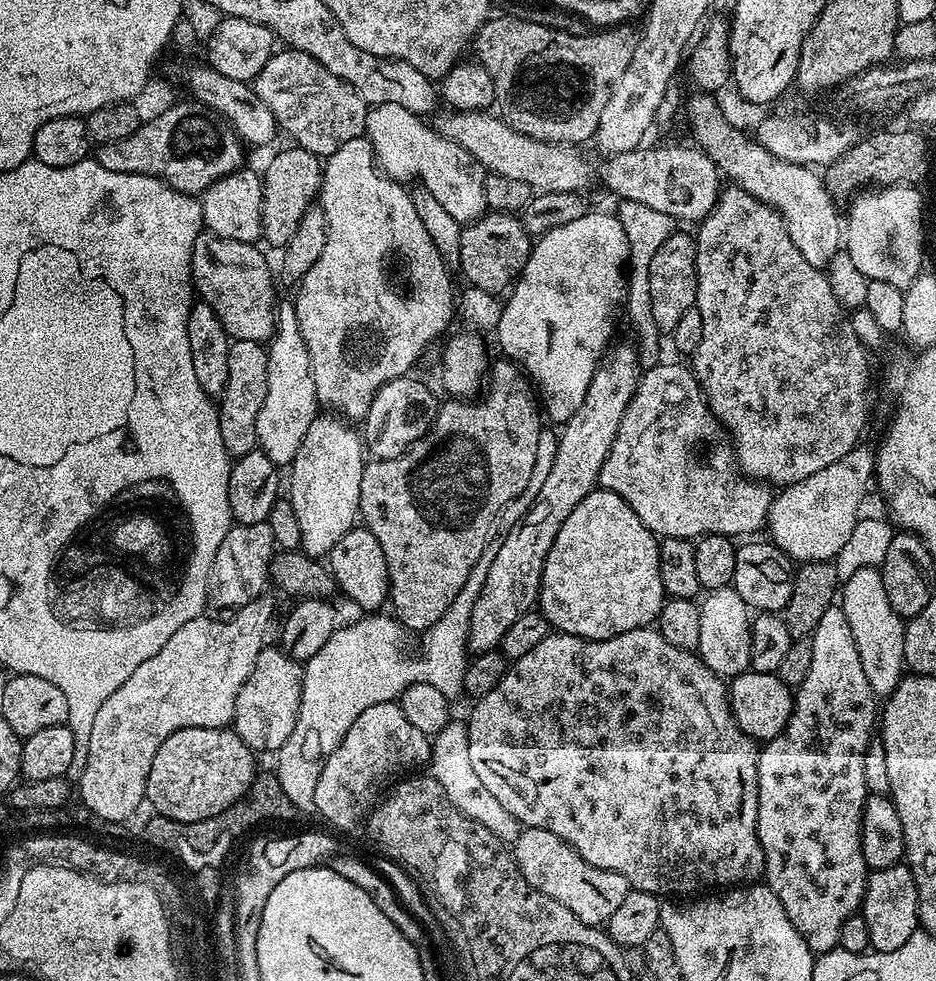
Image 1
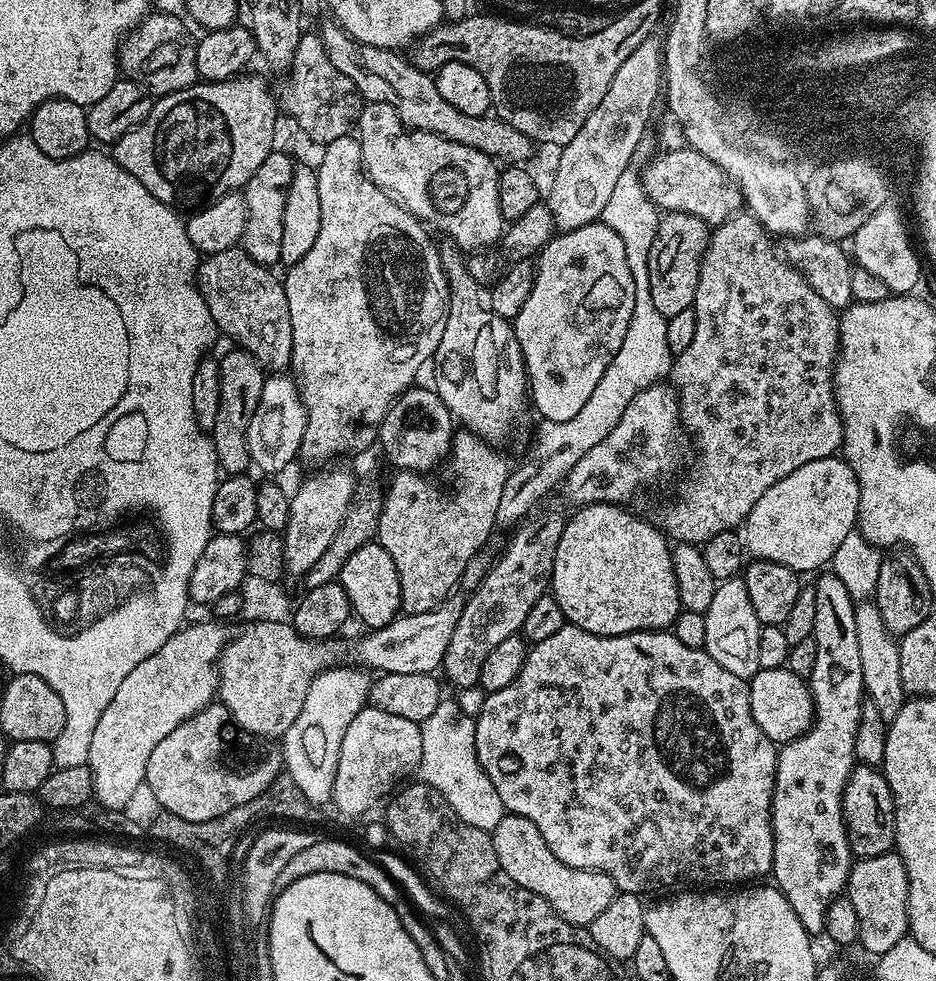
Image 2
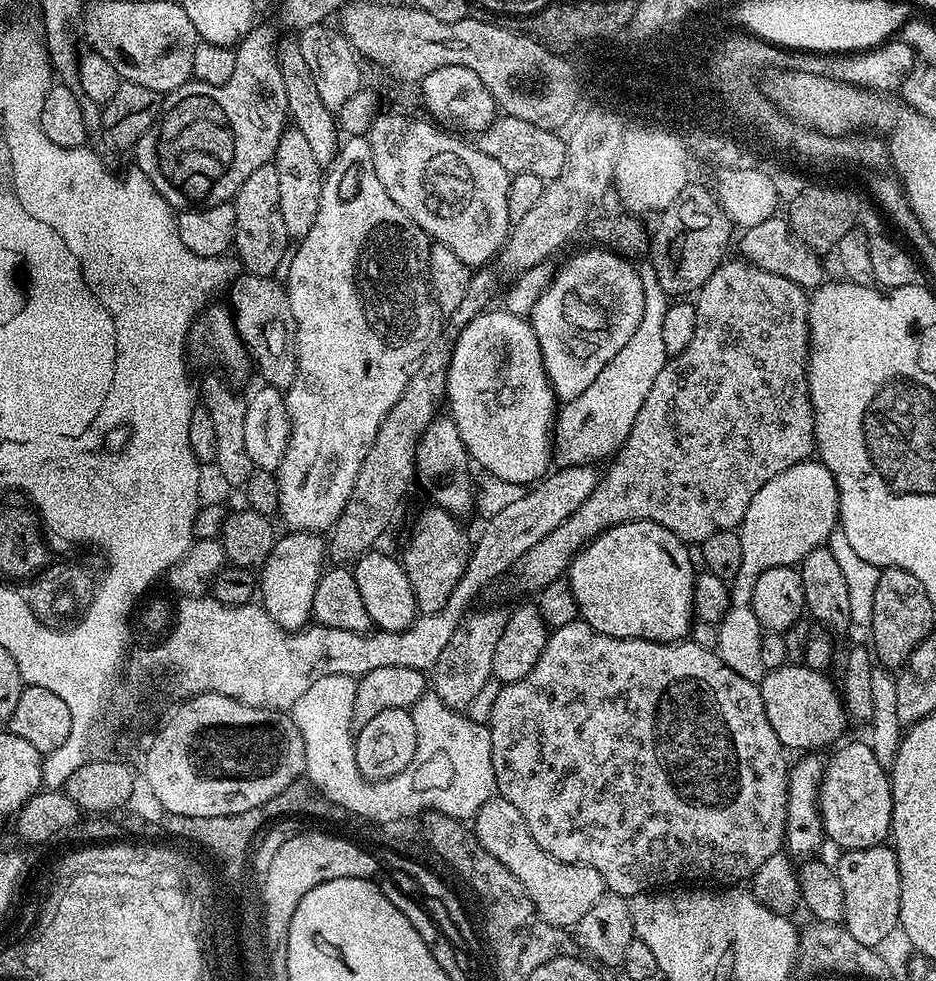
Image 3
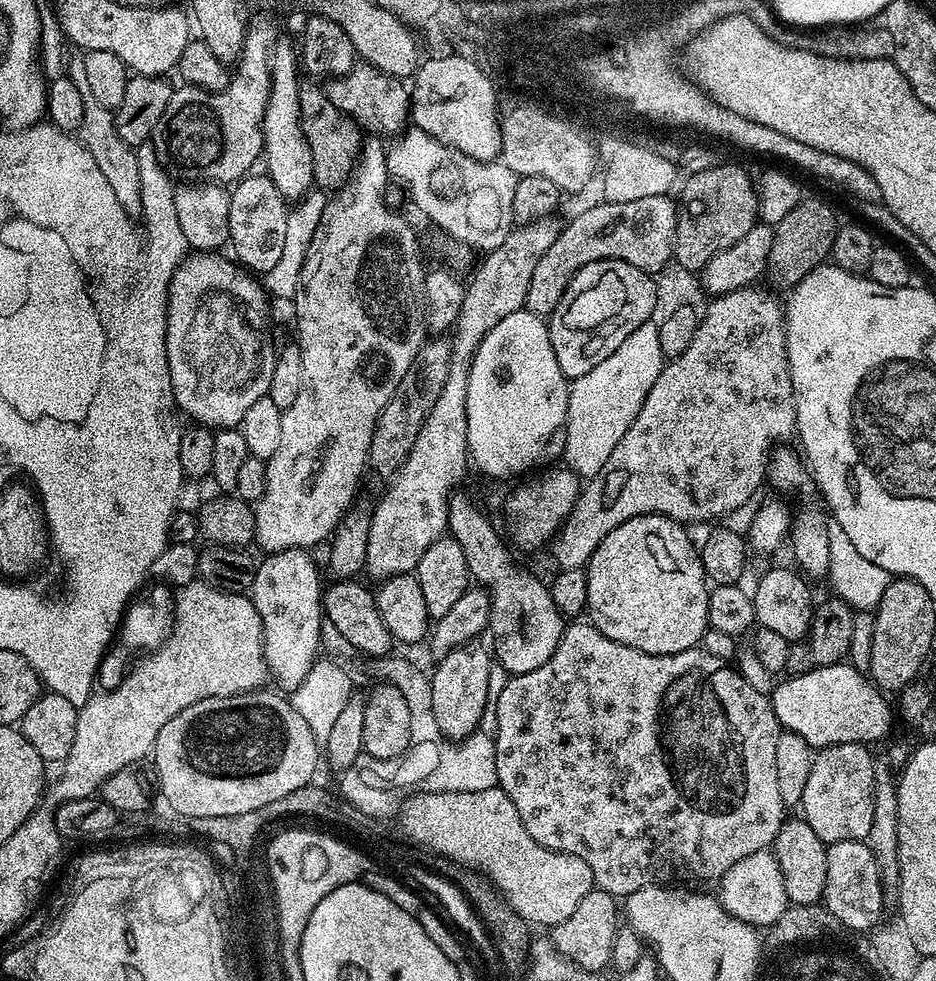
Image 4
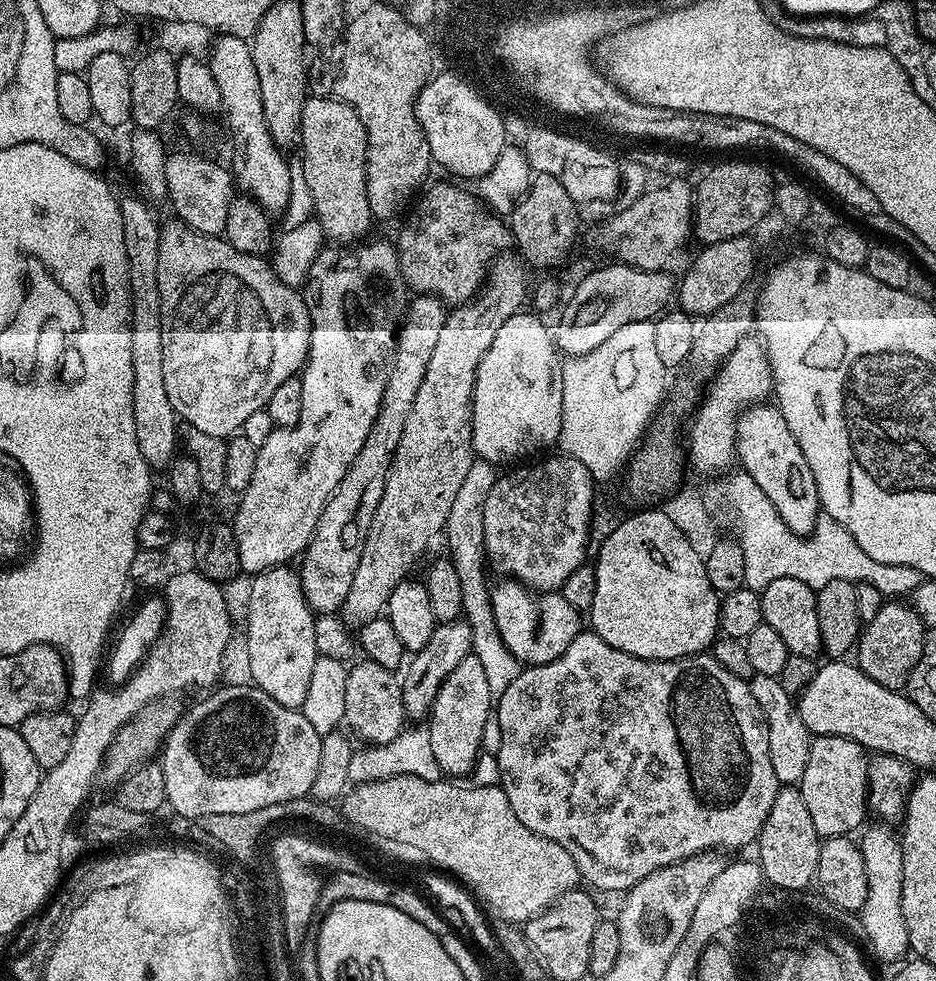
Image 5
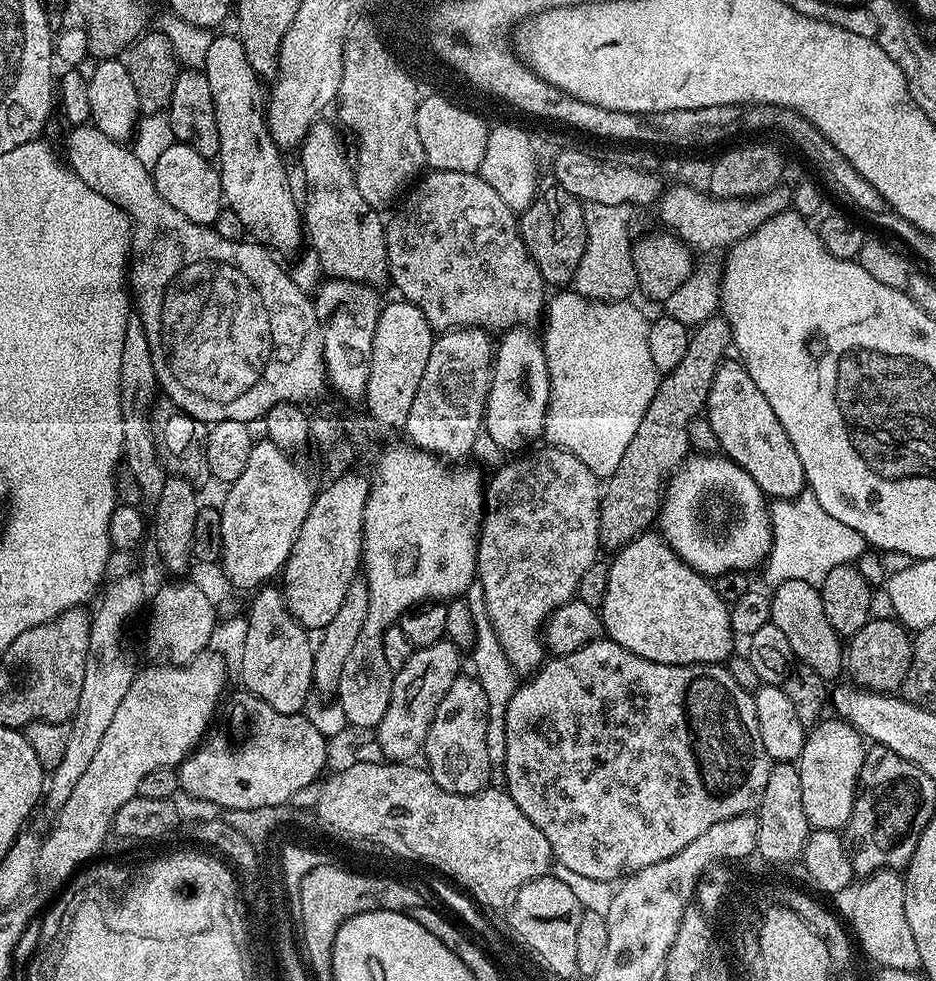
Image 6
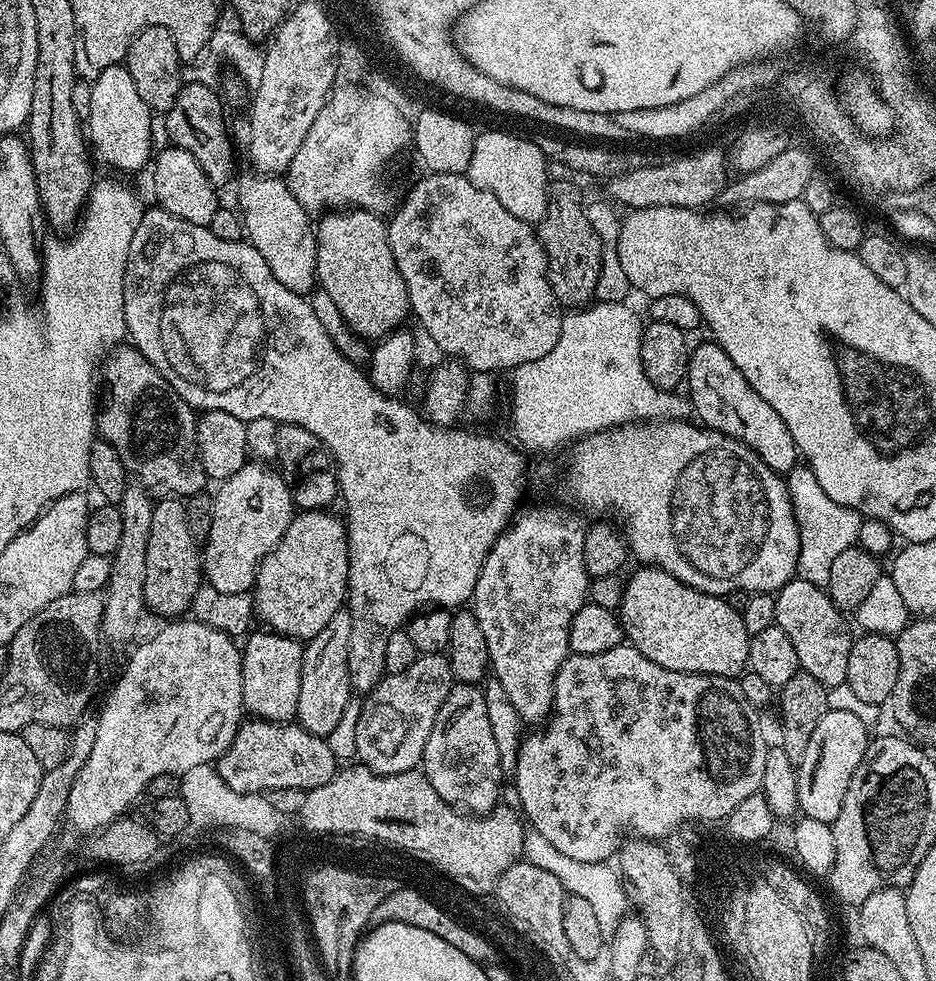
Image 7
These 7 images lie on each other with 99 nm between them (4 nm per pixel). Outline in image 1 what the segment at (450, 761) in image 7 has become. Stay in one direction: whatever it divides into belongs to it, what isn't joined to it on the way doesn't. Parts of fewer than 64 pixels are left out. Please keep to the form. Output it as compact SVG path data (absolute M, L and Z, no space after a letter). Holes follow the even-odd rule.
M618 344L604 353L594 378L590 378L590 390L586 390L582 406L578 406L568 423L559 429L554 466L546 482L542 482L534 506L530 506L514 530L506 534L498 554L494 554L494 562L490 562L490 574L486 574L482 594L478 594L478 602L474 602L474 614L470 614L469 653L499 649L502 634L506 634L522 614L537 607L546 554L550 554L550 546L554 546L562 522L570 518L570 510L574 510L574 506L597 487L602 462L606 462L610 454L622 416L634 398L642 375L642 368L639 368L642 361L637 349L633 345L631 348L628 344Z

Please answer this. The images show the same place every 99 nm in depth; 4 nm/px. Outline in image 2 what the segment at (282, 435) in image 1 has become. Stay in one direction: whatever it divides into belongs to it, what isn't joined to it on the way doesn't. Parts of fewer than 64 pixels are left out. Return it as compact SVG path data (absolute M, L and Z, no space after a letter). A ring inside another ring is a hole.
M272 374L267 377L262 386L262 398L258 398L258 406L254 410L254 418L250 418L248 427L248 449L250 458L255 467L260 467L264 474L276 474L283 468L288 468L300 455L302 446L302 434L306 434L306 406L300 397L300 386L295 379L288 374Z

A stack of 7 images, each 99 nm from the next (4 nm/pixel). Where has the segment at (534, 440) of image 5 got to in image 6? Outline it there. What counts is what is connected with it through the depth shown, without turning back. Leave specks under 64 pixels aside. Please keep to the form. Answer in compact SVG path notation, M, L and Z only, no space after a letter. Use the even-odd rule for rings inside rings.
M527 327L509 328L499 340L494 348L482 428L505 454L520 454L535 445L539 436L541 439L545 435L544 423L550 398L548 359L541 337L537 333L535 336Z

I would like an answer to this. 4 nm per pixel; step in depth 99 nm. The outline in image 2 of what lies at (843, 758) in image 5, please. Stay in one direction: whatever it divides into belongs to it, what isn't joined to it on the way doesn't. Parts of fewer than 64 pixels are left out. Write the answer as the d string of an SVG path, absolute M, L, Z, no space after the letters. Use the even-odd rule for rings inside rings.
M857 763L846 782L846 790L842 794L842 810L844 824L848 827L848 841L852 847L853 857L874 858L878 854L886 854L896 847L896 811L890 786L886 782L880 768L872 768L869 764Z

